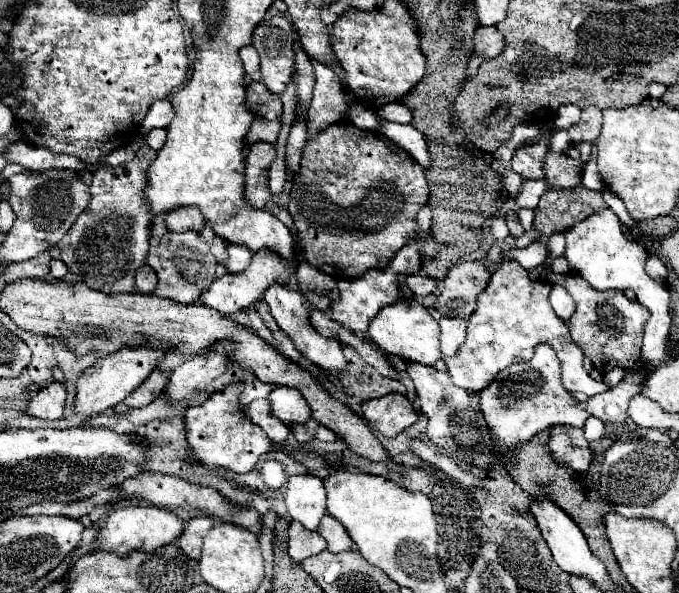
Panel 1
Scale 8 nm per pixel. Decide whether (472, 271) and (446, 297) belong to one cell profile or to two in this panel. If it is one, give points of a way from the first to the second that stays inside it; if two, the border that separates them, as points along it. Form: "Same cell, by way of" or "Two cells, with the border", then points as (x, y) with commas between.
Same cell, by way of (454, 279)

